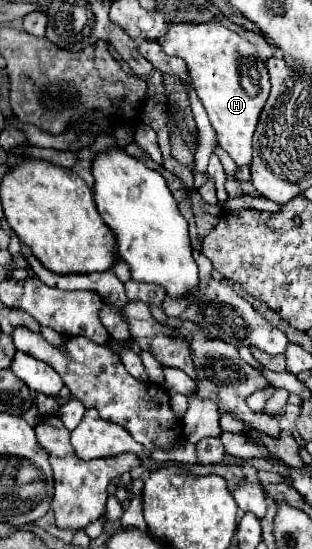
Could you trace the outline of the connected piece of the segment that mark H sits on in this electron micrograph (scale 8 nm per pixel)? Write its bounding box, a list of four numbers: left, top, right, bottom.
[160,21,270,165]

